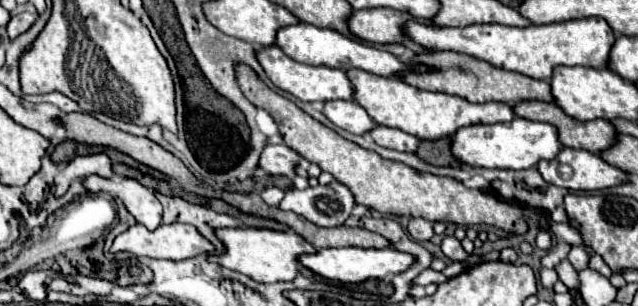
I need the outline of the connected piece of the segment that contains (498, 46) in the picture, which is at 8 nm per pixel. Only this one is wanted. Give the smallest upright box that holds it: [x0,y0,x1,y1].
[407,17,615,81]

